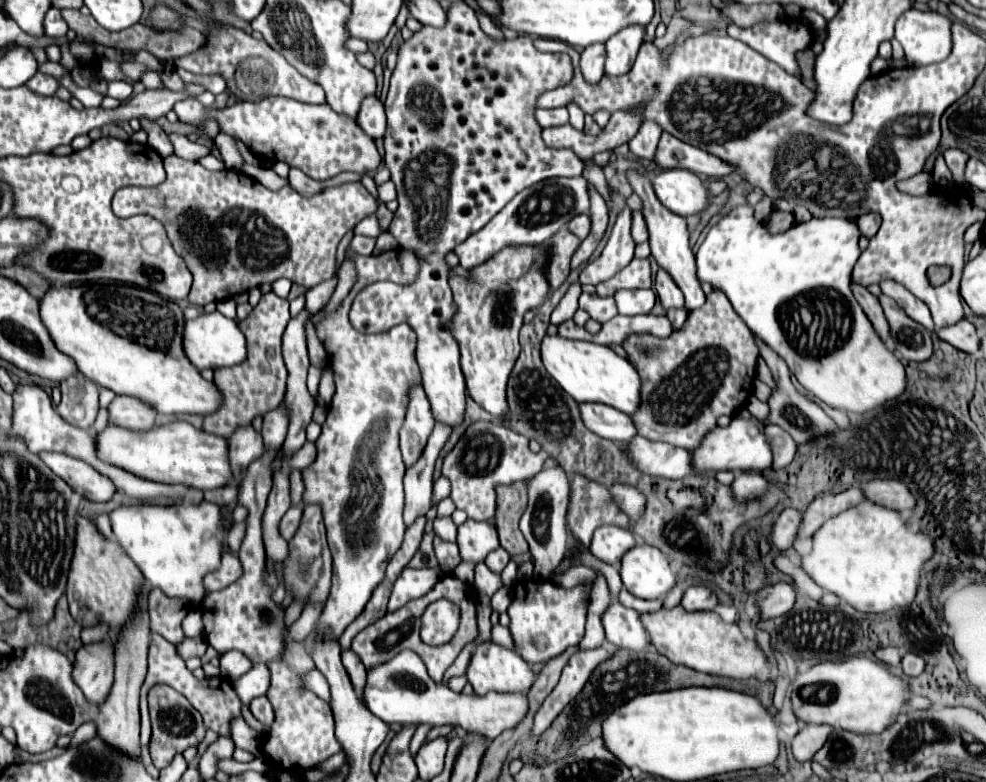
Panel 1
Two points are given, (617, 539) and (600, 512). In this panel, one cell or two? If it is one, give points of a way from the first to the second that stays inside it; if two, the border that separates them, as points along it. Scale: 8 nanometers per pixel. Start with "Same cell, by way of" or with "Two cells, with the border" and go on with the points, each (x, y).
Two cells, with the border (588, 549), (593, 538), (593, 533), (596, 531), (596, 528), (599, 528), (600, 526), (614, 525), (619, 526), (624, 530), (629, 530), (631, 528)

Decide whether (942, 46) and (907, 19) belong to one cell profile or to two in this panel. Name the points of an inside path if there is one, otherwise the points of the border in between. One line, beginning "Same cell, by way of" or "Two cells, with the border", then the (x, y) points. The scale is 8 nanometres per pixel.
Same cell, by way of (923, 37)

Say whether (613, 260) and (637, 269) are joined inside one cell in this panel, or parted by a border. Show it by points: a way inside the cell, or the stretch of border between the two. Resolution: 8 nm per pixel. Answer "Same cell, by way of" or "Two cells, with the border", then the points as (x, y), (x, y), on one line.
Two cells, with the border (595, 285), (615, 276), (635, 258)

